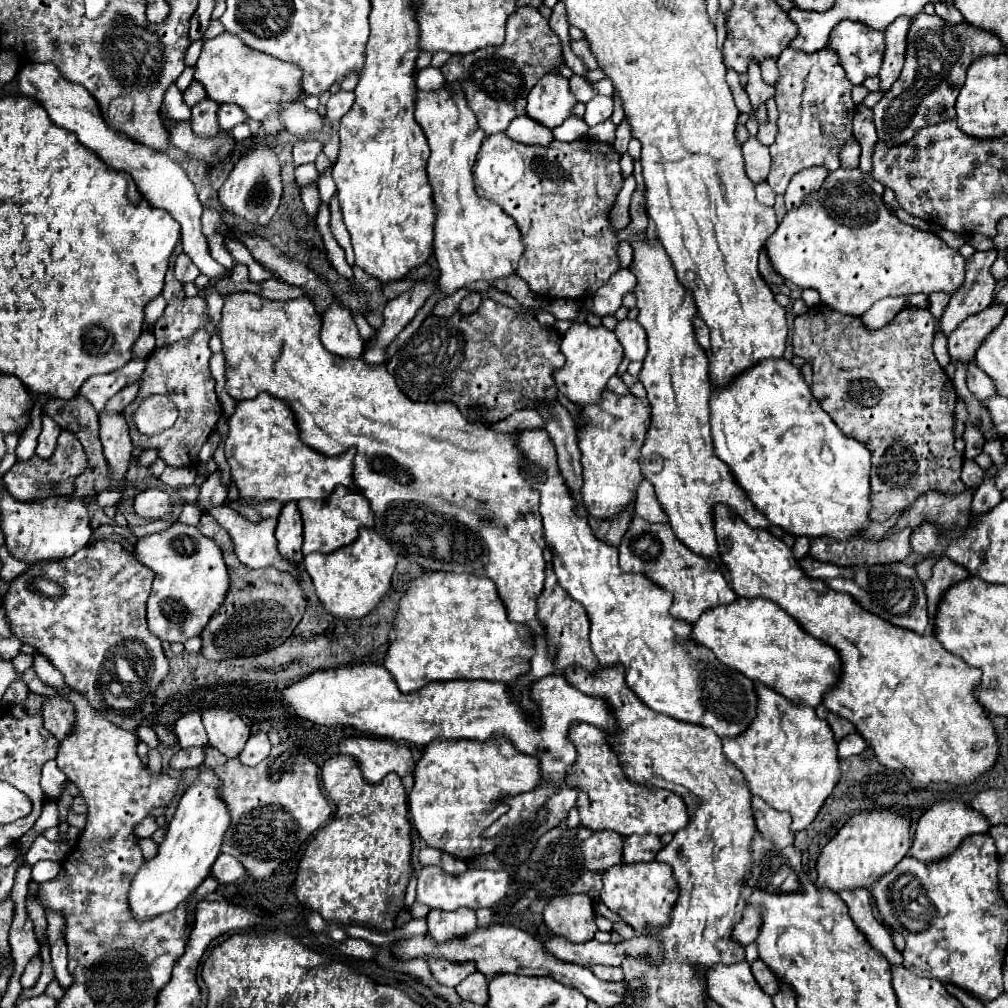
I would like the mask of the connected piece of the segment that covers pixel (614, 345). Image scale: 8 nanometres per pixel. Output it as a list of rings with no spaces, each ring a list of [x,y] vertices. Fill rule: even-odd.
[[[573,321],[567,333],[561,337],[560,351],[567,361],[559,371],[555,371],[557,389],[579,407],[587,403],[599,403],[601,391],[605,389],[609,377],[617,373],[617,367],[623,361],[623,347],[615,333],[603,325],[591,327],[589,323]]]

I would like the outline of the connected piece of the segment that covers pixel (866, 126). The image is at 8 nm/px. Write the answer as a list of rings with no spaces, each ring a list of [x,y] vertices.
[[[857,105],[857,113],[853,117],[853,135],[861,143],[861,156],[859,168],[864,173],[870,173],[872,170],[871,153],[873,145],[877,143],[877,133],[873,125],[873,111],[865,105]]]

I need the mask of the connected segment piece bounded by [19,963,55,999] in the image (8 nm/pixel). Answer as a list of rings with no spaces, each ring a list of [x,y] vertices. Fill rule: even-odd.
[[[51,963],[44,964],[42,967],[42,972],[40,978],[35,985],[35,987],[31,989],[23,989],[19,995],[20,999],[27,999],[32,997],[37,997],[43,994],[46,990],[48,984],[55,978],[55,973]]]

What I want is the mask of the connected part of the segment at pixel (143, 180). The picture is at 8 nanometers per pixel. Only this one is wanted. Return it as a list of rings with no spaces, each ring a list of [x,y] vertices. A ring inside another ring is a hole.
[[[25,63],[25,65],[21,65],[21,69],[17,73],[17,83],[19,83],[19,91],[23,95],[39,101],[39,105],[47,111],[47,115],[51,117],[51,121],[57,127],[63,127],[63,129],[75,133],[77,139],[87,149],[97,153],[111,169],[127,171],[133,177],[139,193],[153,207],[165,209],[181,225],[183,251],[191,257],[191,261],[199,267],[199,271],[203,275],[207,275],[209,279],[227,277],[227,269],[223,265],[219,265],[211,257],[207,239],[205,239],[205,235],[201,231],[203,205],[197,199],[195,185],[189,181],[187,173],[175,161],[171,161],[165,153],[159,153],[159,151],[155,151],[155,149],[151,149],[147,145],[141,145],[141,143],[133,141],[125,133],[113,131],[105,123],[105,119],[101,115],[101,109],[99,109],[97,101],[91,97],[91,93],[87,89],[83,89],[83,85],[75,85],[75,83],[63,79],[63,75],[57,73],[55,65],[49,65],[49,63]]]

